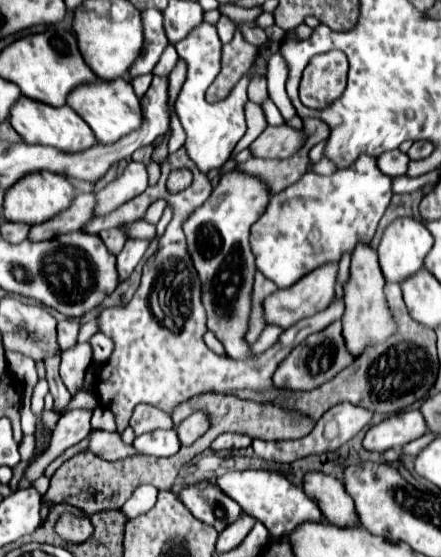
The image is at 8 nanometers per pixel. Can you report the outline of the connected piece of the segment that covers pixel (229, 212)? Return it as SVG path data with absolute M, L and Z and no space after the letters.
M237 167L225 173L209 199L197 207L183 231L193 265L203 285L203 305L207 311L207 329L223 343L231 359L249 359L249 345L243 341L247 317L251 311L251 285L255 277L255 257L249 247L249 227L265 213L269 205L269 187L255 175L243 173Z

